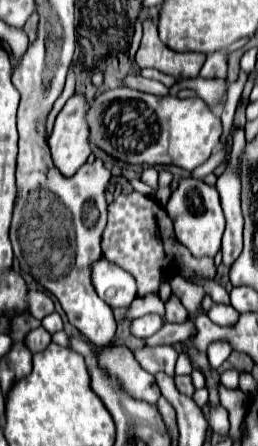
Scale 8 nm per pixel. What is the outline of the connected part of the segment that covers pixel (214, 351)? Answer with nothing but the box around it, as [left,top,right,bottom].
[207,342,231,368]

